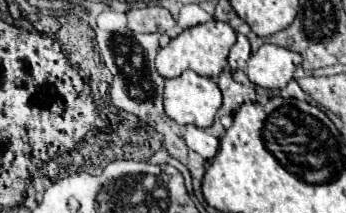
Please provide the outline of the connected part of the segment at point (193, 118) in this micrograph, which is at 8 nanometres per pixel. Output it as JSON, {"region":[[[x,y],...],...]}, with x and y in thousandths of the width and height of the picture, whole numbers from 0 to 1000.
{"region":[[[535,329],[512,366],[477,376],[477,526],[517,582],[598,601],[639,498],[639,423],[616,366]]]}

